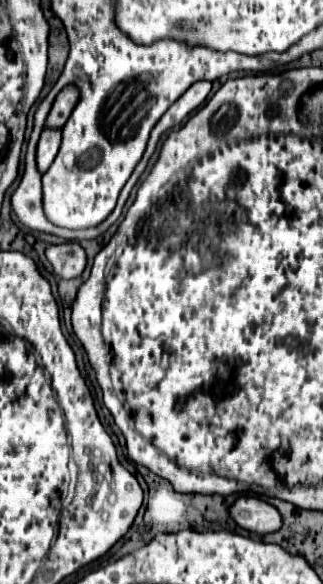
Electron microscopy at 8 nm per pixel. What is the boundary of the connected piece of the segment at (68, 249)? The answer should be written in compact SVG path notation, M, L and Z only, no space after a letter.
M77 242L49 246L45 250L45 256L51 262L55 276L63 280L77 278L85 270L85 250Z

